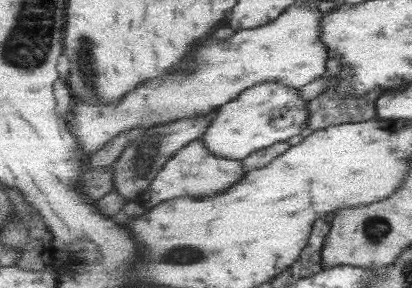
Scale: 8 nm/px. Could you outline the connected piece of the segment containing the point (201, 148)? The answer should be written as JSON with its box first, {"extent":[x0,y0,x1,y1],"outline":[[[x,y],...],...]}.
{"extent":[143,141,246,206],"outline":[[[193,141],[185,148],[175,153],[166,165],[158,172],[150,188],[143,194],[143,200],[149,202],[149,206],[157,206],[165,200],[189,197],[207,198],[221,194],[229,190],[234,184],[238,184],[246,176],[244,162],[239,159],[221,158],[216,155],[203,141]]]}

